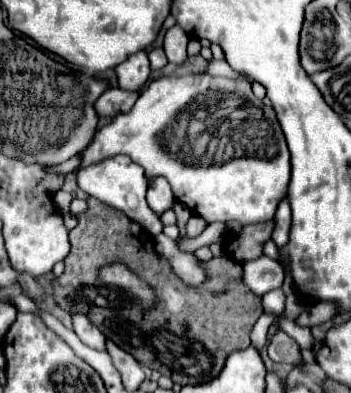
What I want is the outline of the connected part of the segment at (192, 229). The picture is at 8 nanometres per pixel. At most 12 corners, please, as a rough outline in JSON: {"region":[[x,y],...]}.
{"region":[[193,214],[186,224],[187,235],[200,235],[207,223]]}

